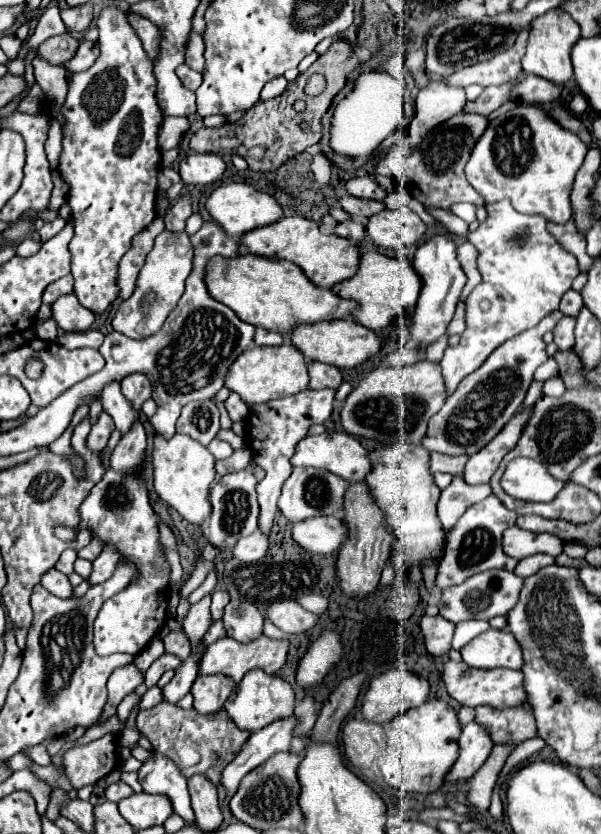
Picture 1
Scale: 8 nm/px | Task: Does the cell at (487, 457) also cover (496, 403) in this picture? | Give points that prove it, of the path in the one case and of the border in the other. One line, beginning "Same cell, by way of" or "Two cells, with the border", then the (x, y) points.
Two cells, with the border (469, 457), (478, 453), (482, 448), (487, 447), (503, 431), (503, 427), (511, 421), (512, 416), (515, 416), (519, 409), (523, 407)

